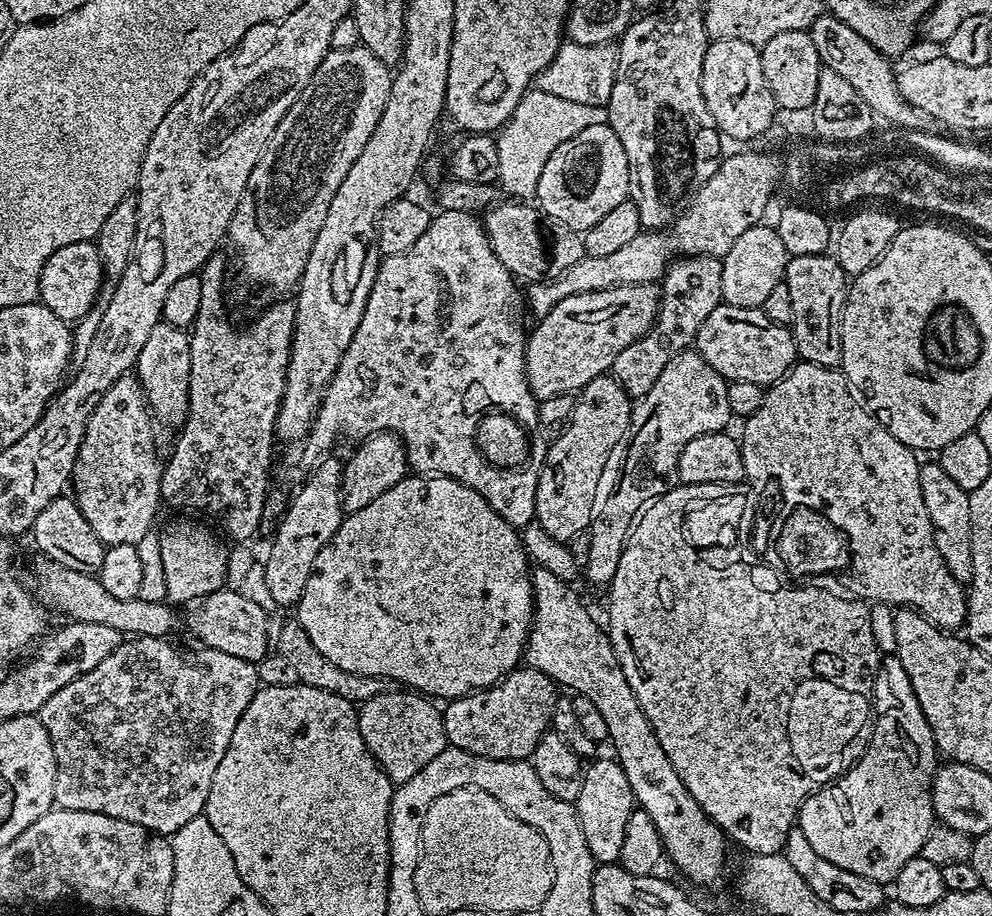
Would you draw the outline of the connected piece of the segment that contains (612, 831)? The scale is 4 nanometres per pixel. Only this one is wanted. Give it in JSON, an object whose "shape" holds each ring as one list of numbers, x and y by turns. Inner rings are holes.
{"shape":[[596,758,591,761,592,764,583,769,582,788,575,801,580,831,578,833,582,838,586,838,586,846,590,846,590,854,596,859,597,865,617,863,622,854,622,838,626,838,626,822,634,810,634,801,630,782,626,782,626,774,622,766,614,758,600,760]]}

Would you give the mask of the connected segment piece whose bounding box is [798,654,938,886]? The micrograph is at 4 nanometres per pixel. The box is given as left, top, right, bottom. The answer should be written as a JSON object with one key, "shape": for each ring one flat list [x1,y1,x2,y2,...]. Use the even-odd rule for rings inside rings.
{"shape":[[895,654,885,655,881,659,879,668,875,669,874,676,876,676,876,684,874,680,874,712,875,715,877,712,880,717,877,718,876,729,872,732,872,745,865,750,864,757,857,764,855,761,839,779,817,788,804,800,798,813,798,826,802,830,802,834,806,834,806,842,810,842,810,846,814,846,814,850,818,850,818,854,822,854,822,858,826,858,826,862,834,862,834,866,838,866,842,870,850,870,850,874,862,874,862,878,874,878,874,882,888,886,895,881,898,870,902,870,902,866,906,866,906,862,910,862,910,858,920,855,922,842,926,842,928,831,934,826,932,778,938,767,938,761,936,761,938,749,930,726,922,714,922,706,918,706,914,686,910,686,910,674,906,674,906,666,902,666,900,659]]}

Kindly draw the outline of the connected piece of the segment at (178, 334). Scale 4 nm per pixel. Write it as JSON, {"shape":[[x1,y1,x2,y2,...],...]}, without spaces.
{"shape":[[156,324,142,346,142,354,138,354,134,376,140,381,140,389,148,401,149,413,157,425,169,424,173,430,183,428,184,419,188,416,188,387,191,373,189,333,185,329,175,328,173,324]]}

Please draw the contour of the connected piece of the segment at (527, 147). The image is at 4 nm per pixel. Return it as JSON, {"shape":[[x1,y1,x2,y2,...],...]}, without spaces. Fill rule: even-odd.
{"shape":[[535,90,525,92,514,114,495,137,500,167,499,183,503,191,507,195,509,192,512,198,535,197,538,178,542,178,542,166,546,166,546,158,550,158,550,154,554,154,562,142,574,138,574,134,582,134,586,126,607,123,607,107,582,106,578,102,566,102,566,98,554,98,554,94]]}

